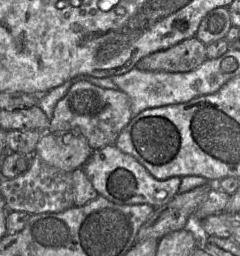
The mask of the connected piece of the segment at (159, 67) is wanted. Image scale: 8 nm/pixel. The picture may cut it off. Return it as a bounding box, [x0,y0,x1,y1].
[136,36,206,72]

